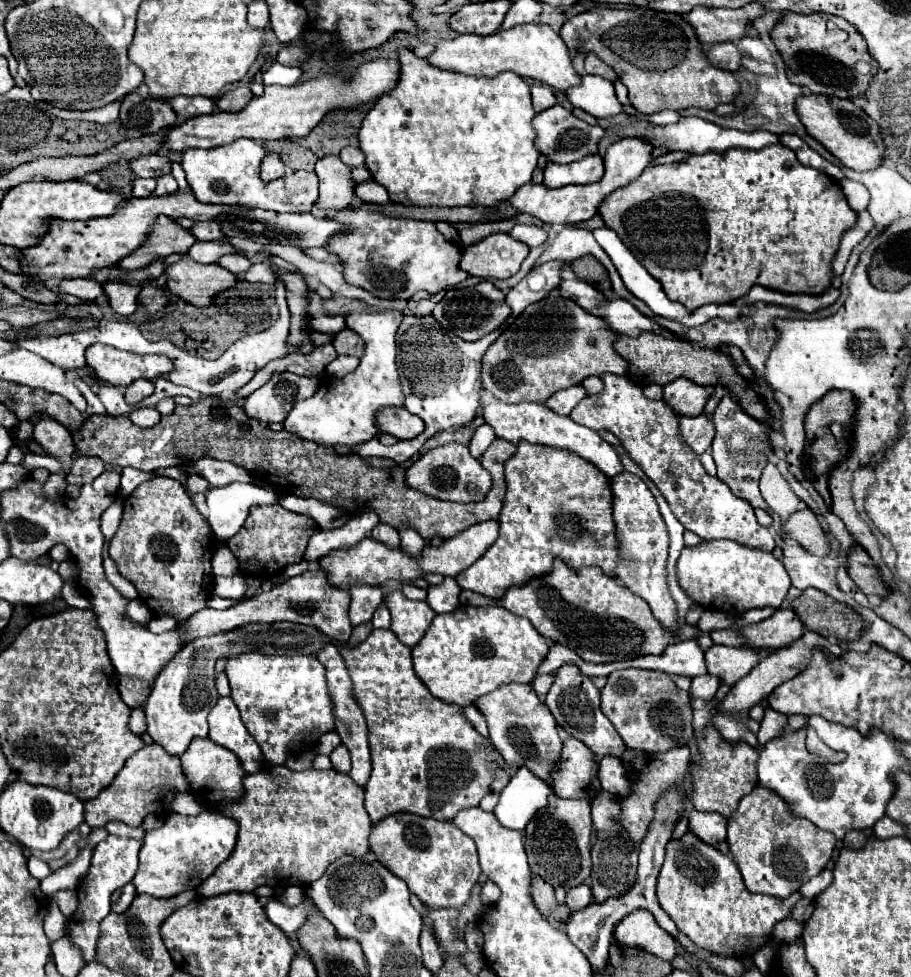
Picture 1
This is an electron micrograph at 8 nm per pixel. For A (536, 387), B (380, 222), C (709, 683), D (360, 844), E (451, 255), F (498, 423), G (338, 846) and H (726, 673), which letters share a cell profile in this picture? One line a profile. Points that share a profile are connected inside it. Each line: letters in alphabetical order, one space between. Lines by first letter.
A
B E
C
D G
F
H

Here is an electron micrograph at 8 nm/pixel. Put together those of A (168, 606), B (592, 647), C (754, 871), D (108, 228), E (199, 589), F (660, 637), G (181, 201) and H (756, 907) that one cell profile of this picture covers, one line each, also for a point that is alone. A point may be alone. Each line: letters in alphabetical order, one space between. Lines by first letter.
A E
B F
C
D G
H

